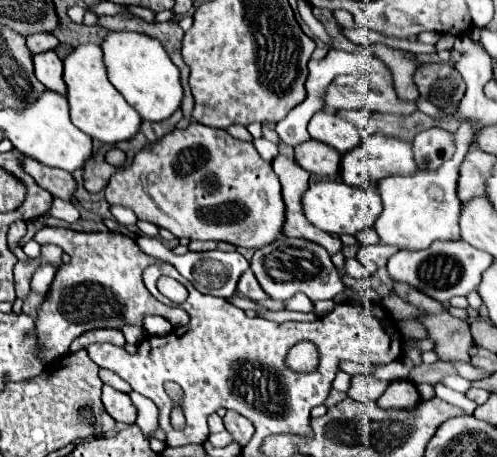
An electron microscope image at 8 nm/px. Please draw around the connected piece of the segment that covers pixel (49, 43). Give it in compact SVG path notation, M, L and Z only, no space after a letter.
M37 32L33 36L27 36L27 48L31 50L31 54L39 54L39 52L53 50L57 44L59 44L59 40L53 34Z

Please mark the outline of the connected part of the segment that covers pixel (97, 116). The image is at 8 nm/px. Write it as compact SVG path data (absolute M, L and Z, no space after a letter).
M91 42L81 44L63 60L63 64L65 64L63 80L67 84L71 122L79 130L87 132L91 138L97 138L103 144L117 144L121 140L133 138L137 134L137 128L141 126L141 116L125 102L125 98L121 98L121 94L109 82L101 48Z

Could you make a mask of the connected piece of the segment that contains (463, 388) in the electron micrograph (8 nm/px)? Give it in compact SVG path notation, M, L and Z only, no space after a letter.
M447 376L447 378L443 378L441 382L443 382L447 388L455 390L455 392L467 392L467 390L471 388L471 382L465 380L465 378L461 378L461 376Z

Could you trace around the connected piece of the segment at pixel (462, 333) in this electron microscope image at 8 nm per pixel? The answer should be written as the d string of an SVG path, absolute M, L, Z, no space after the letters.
M393 282L393 290L403 300L427 310L427 316L419 318L419 322L423 322L425 328L429 330L429 338L437 344L435 352L443 362L451 360L469 362L469 348L473 344L473 338L467 322L453 318L441 306L441 302L425 296L423 292L417 292L417 288L409 288L409 284Z

